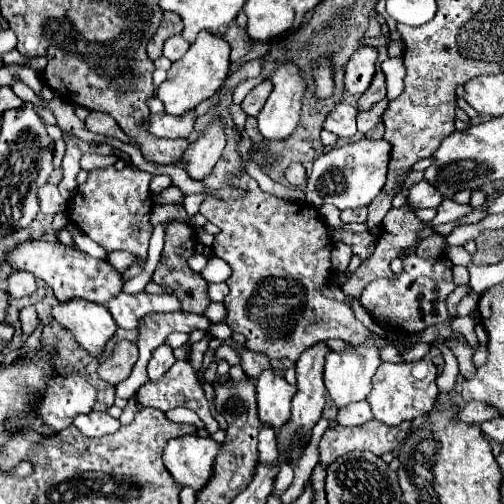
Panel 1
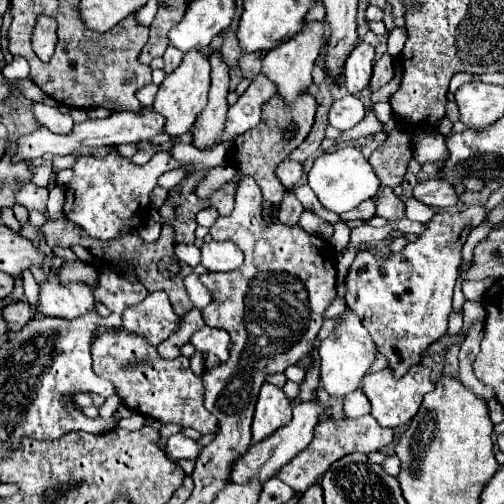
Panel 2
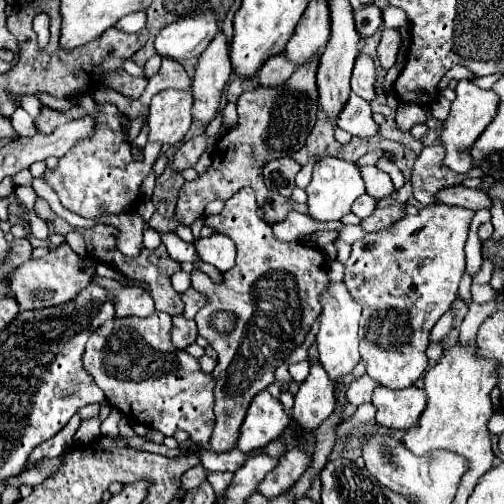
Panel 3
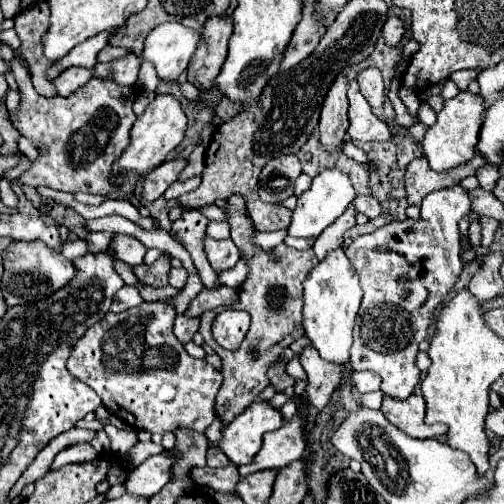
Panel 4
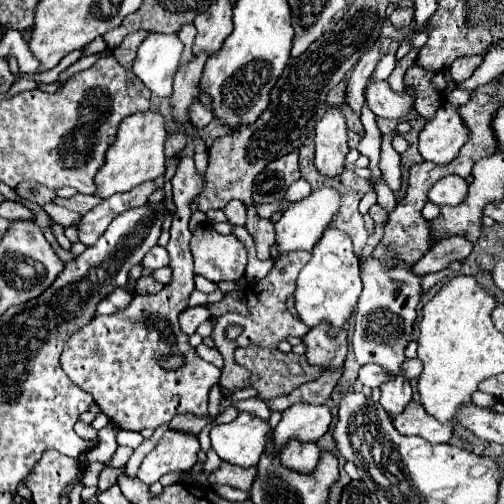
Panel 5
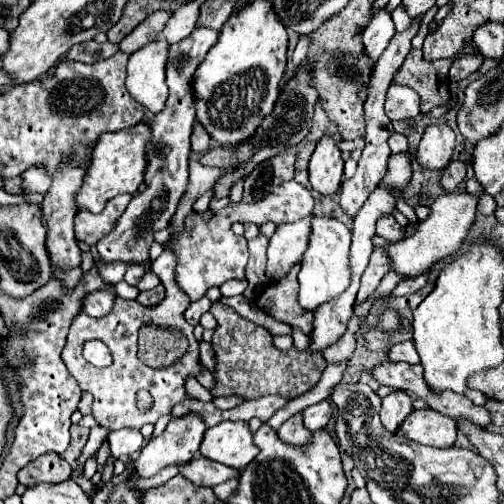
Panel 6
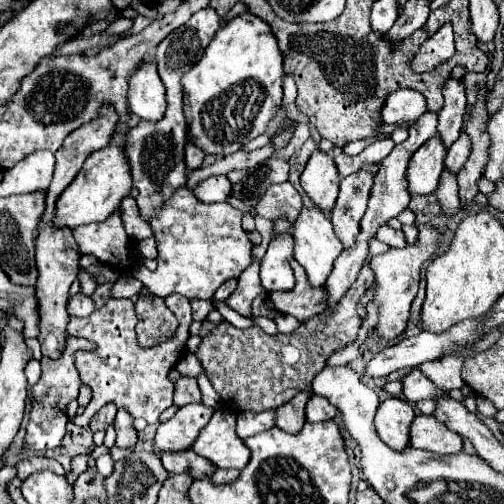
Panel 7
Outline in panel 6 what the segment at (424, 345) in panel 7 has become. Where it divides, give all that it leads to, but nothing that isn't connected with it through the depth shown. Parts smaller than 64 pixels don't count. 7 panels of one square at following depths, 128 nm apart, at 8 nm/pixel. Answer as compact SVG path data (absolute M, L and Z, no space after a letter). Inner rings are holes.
M402 342L402 344L394 344L388 352L388 360L392 362L408 362L408 364L416 364L418 362L418 352L414 348L414 342Z

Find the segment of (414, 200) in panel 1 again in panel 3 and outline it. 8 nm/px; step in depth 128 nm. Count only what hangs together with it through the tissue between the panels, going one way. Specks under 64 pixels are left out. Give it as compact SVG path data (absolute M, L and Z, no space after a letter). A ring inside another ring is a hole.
M462 184L436 192L436 202L444 202L448 206L462 206L462 208L470 208L470 210L490 208L490 198L486 196L484 190L472 190Z

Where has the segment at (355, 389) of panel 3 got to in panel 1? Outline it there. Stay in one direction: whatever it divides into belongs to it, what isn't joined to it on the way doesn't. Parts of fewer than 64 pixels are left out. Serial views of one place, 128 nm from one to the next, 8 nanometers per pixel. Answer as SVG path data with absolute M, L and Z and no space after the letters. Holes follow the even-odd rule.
M366 400L362 402L354 402L354 404L348 404L346 408L340 408L338 410L338 424L340 426L348 426L348 428L354 428L354 426L360 426L360 424L366 424L368 420L372 420L372 412L370 412L370 404Z

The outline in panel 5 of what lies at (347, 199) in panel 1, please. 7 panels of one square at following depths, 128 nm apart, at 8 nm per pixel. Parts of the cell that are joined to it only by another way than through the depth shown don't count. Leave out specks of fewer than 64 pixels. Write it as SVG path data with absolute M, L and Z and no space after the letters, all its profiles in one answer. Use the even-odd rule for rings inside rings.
M320 186L318 190L312 190L310 196L304 200L292 204L284 216L276 222L276 242L278 250L290 252L290 250L312 250L316 246L316 240L324 234L324 228L328 228L334 220L334 216L340 210L340 194L332 186Z

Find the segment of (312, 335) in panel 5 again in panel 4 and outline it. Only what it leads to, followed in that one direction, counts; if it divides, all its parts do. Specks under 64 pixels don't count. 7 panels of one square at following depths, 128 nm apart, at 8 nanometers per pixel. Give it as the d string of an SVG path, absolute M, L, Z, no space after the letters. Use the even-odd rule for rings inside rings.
M314 346L304 348L304 352L300 354L300 364L308 376L306 380L308 404L314 406L318 412L322 412L328 406L334 388L340 384L342 368L338 364L322 360Z

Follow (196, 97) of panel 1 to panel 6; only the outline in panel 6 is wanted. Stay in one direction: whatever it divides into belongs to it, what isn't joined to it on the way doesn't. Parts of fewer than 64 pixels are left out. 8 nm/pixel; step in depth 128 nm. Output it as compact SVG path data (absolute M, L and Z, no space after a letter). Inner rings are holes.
M146 122L136 124L134 128L124 128L112 134L100 136L100 142L94 148L90 170L84 178L84 184L76 196L78 210L90 210L94 214L104 210L104 204L118 194L136 194L138 186L144 182L144 168L148 166L146 146L152 138L152 128Z

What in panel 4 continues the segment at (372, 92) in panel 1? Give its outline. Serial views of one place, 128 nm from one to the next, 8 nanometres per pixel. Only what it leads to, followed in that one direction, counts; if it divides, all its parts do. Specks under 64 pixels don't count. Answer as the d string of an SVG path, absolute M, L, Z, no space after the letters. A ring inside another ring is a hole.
M390 16L382 28L382 34L386 38L386 46L396 46L402 40L404 34L404 24L398 16Z

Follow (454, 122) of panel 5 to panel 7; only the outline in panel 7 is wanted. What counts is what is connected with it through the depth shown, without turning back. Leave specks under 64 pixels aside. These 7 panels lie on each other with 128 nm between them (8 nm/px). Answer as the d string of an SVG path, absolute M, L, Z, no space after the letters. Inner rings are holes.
M438 136L424 142L414 152L408 166L408 190L412 194L430 194L438 188L444 170L444 156L446 148Z

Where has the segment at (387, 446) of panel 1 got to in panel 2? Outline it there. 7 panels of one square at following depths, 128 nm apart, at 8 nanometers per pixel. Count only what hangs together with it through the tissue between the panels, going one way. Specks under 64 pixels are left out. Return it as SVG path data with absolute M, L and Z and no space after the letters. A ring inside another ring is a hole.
M370 414L360 416L356 420L350 418L342 418L342 420L320 420L314 428L314 440L308 444L306 450L302 450L294 460L290 460L280 472L278 478L284 480L290 488L304 492L306 488L310 488L312 484L316 484L318 480L322 480L324 472L330 468L332 462L340 460L346 454L352 452L362 452L362 454L370 454L376 450L386 448L388 444L394 442L394 430L392 428L384 428L380 426Z

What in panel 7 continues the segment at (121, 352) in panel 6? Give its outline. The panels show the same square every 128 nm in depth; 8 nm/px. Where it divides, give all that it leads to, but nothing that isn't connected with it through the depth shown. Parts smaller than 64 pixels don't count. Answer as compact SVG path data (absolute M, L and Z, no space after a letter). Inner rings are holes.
M172 294L166 298L166 306L174 312L180 326L172 340L166 344L157 344L150 348L141 348L137 342L136 324L138 322L134 306L130 300L122 298L110 298L106 306L96 310L88 318L76 318L70 316L68 322L68 334L94 340L98 344L98 352L76 352L76 370L84 384L92 388L92 400L86 406L82 416L72 418L78 426L90 426L92 416L106 404L116 404L116 408L128 410L134 418L144 418L148 424L156 424L158 416L172 406L172 394L174 394L174 382L168 378L170 370L178 364L178 360L184 356L186 342L190 338L190 324L192 324L192 310L190 300L186 300L180 294Z

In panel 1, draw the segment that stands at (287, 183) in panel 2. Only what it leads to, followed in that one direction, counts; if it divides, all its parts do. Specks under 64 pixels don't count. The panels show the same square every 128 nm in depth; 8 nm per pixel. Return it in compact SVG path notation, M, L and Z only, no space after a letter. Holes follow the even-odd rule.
M290 164L286 168L286 180L292 186L304 186L306 184L306 168L302 164Z

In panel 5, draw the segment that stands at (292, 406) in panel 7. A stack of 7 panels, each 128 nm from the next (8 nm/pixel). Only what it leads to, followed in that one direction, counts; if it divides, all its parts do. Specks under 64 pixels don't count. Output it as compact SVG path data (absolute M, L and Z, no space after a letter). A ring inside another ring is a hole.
M292 440L284 452L280 454L280 462L294 470L294 472L300 472L300 474L312 474L316 464L318 464L318 458L320 458L320 450L314 442L310 444L300 444L296 440Z

